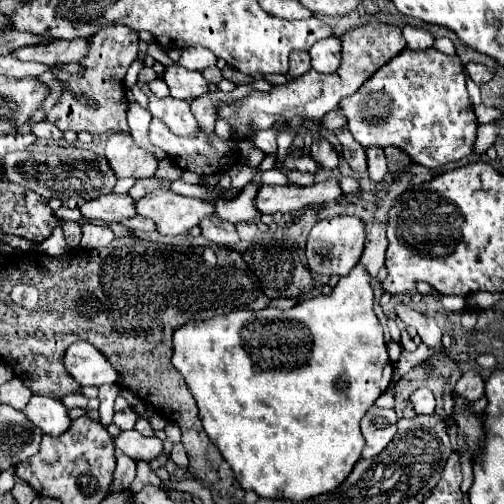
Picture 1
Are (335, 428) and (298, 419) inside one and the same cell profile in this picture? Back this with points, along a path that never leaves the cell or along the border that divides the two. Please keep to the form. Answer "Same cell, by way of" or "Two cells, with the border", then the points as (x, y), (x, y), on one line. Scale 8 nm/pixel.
Same cell, by way of (320, 412)

